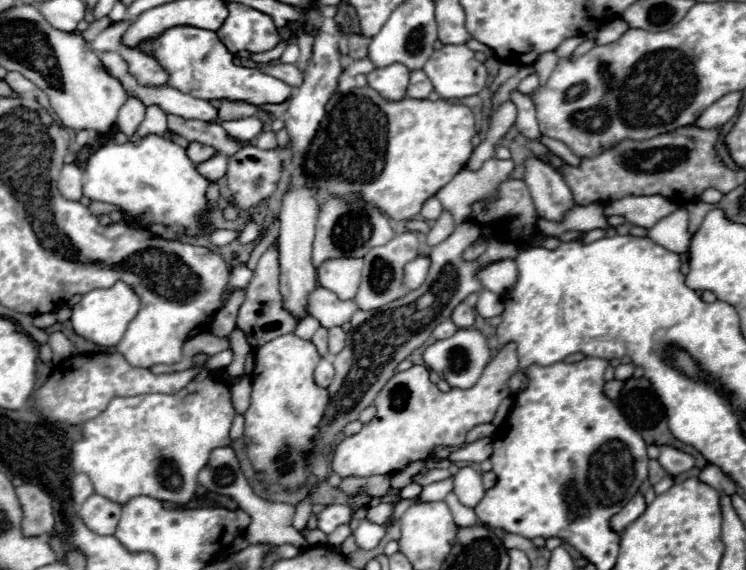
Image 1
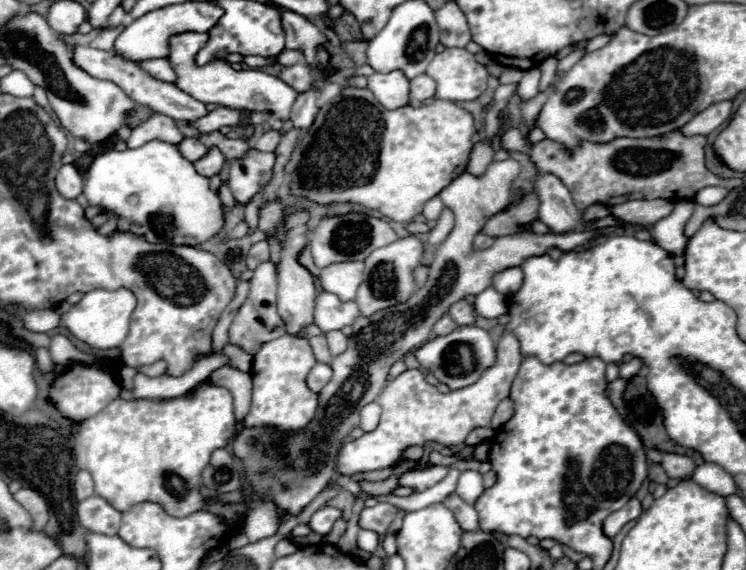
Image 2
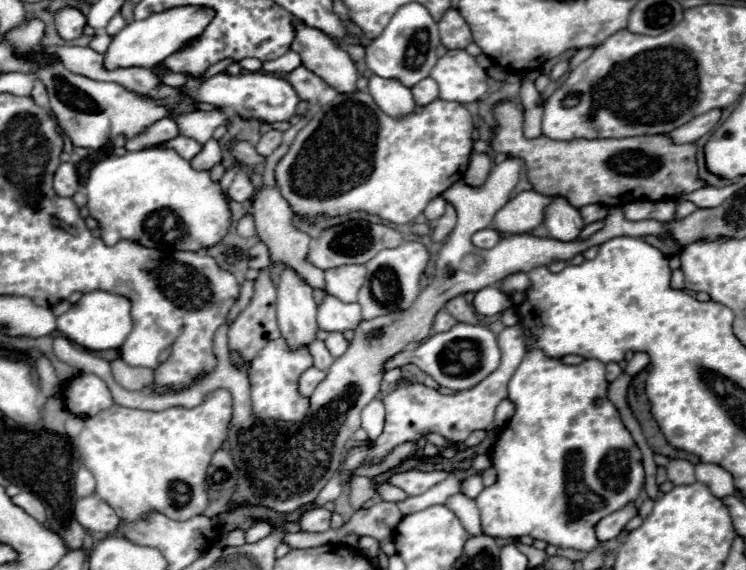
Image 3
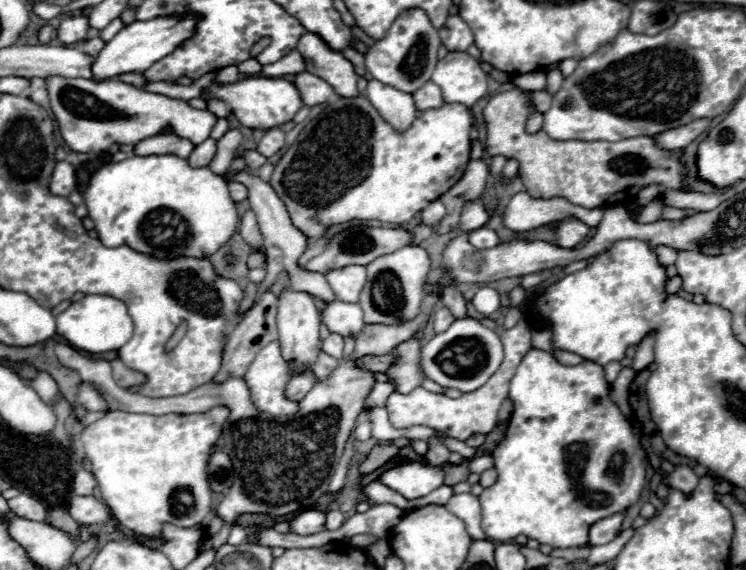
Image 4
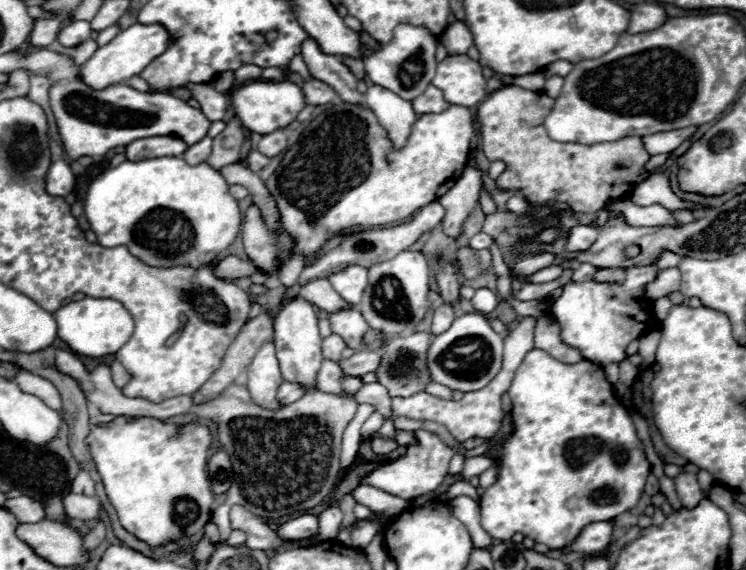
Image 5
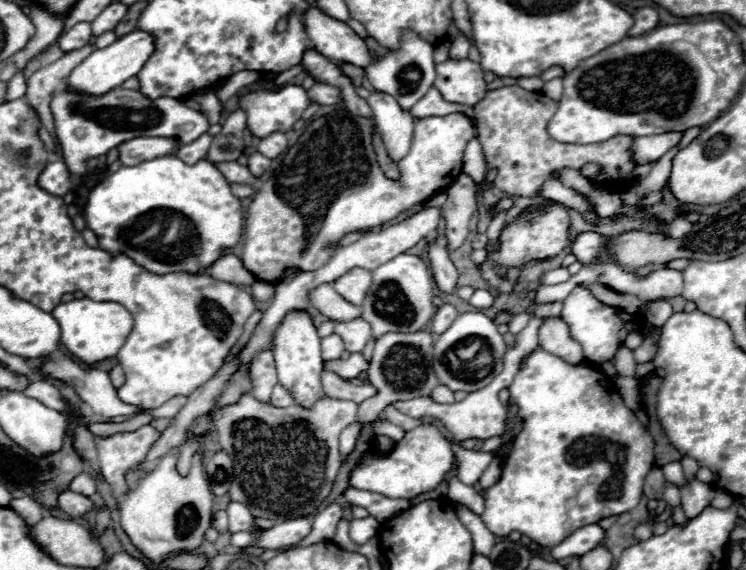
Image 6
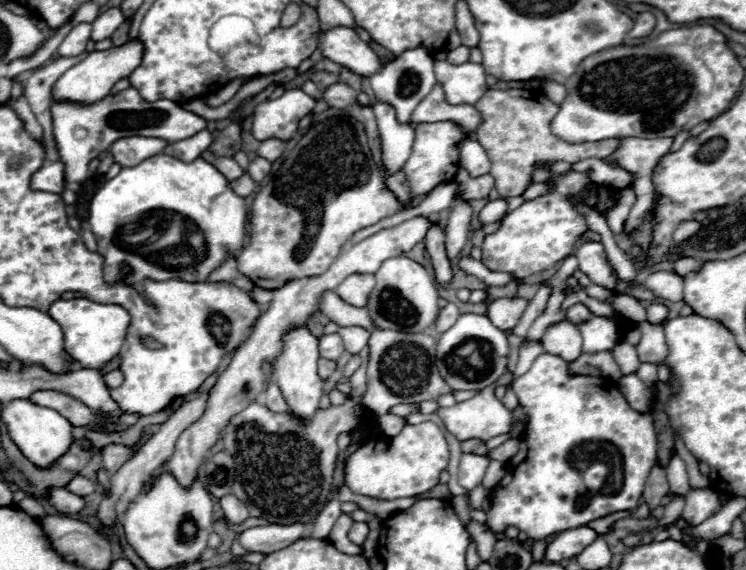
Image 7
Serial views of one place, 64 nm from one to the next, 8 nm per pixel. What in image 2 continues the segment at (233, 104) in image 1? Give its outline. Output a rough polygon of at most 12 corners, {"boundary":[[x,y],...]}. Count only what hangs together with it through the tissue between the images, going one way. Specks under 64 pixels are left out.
{"boundary":[[216,108],[208,116],[192,122],[202,134],[222,126],[234,126],[252,112]]}

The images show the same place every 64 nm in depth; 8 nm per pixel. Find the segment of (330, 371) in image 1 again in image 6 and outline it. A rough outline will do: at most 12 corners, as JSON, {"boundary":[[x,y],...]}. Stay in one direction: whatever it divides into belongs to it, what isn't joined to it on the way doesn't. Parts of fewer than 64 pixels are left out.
{"boundary":[[276,384],[270,404],[290,406],[292,394],[282,384]]}

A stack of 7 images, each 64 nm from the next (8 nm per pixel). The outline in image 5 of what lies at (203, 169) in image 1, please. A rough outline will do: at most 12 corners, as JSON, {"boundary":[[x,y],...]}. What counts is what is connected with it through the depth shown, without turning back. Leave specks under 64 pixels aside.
{"boundary":[[206,136],[182,154],[188,164],[206,162],[212,138]]}

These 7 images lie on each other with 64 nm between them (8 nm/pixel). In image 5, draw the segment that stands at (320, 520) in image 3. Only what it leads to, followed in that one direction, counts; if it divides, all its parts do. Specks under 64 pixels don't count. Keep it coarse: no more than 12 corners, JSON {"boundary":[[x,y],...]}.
{"boundary":[[302,514],[284,522],[284,540],[302,540],[318,534],[318,516]]}

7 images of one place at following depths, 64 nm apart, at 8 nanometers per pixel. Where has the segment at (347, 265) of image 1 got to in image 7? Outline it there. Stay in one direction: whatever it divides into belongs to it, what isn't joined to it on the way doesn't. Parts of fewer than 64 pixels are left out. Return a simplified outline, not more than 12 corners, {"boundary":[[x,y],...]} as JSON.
{"boundary":[[352,274],[336,294],[352,304],[366,306],[374,288],[372,274]]}

